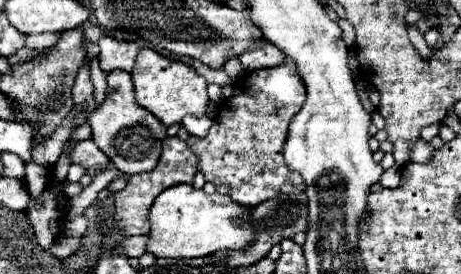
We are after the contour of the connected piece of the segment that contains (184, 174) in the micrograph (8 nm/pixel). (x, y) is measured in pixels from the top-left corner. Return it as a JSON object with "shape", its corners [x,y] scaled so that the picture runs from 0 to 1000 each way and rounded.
{"shape":[[[373,496],[373,504],[360,504],[351,518],[351,562],[347,562],[347,584],[338,599],[334,620],[325,628],[308,628],[308,635],[291,635],[278,650],[269,693],[252,701],[247,708],[247,745],[252,745],[252,803],[256,803],[256,825],[265,832],[265,847],[273,861],[291,861],[291,854],[321,854],[325,839],[325,810],[321,810],[321,774],[330,759],[330,737],[338,730],[338,715],[347,701],[356,701],[360,686],[369,679],[382,679],[382,672],[416,672],[421,657],[421,635],[425,635],[425,569],[421,555],[408,540],[408,526],[399,511],[390,511],[386,496]]]}

